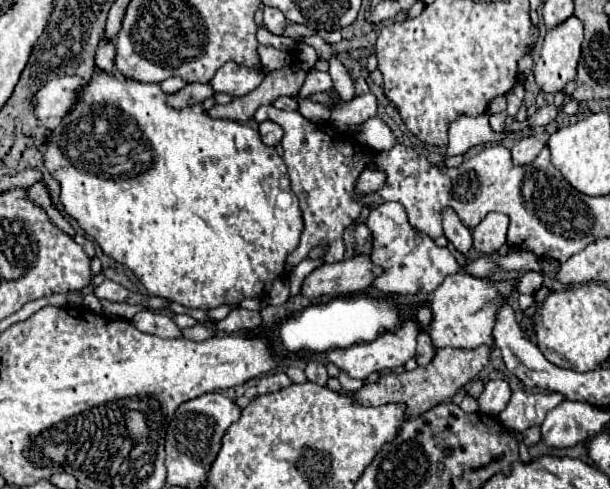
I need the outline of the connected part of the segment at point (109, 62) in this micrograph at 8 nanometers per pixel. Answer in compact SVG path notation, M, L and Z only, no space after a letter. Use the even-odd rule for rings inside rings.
M101 40L99 48L97 48L97 56L95 56L95 66L99 70L103 70L105 74L115 72L115 46L113 46L113 42Z

